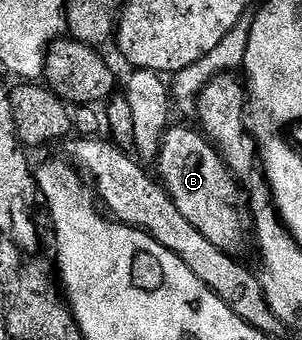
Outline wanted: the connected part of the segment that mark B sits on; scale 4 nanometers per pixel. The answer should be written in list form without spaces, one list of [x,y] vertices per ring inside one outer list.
[[[169,126],[160,154],[154,160],[155,166],[160,166],[158,179],[174,205],[178,205],[178,213],[182,213],[182,217],[186,217],[186,221],[190,221],[190,225],[206,237],[206,241],[236,257],[250,243],[250,232],[254,227],[250,204],[240,180],[225,165],[220,152],[199,130],[196,131],[188,127]]]

